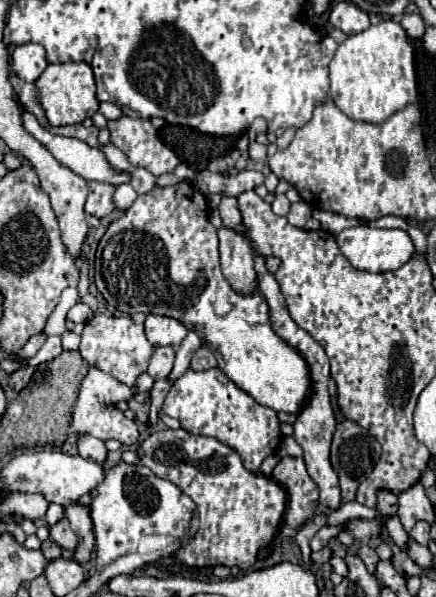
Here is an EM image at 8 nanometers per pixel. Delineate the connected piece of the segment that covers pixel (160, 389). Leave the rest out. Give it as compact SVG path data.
M166 379L166 381L156 381L154 383L154 387L152 387L152 391L150 391L150 399L152 399L152 407L150 407L149 413L149 424L154 427L156 425L156 421L158 421L158 413L160 413L160 407L162 407L162 403L164 403L164 397L166 397L166 393L170 391L170 387L172 387L172 383Z

